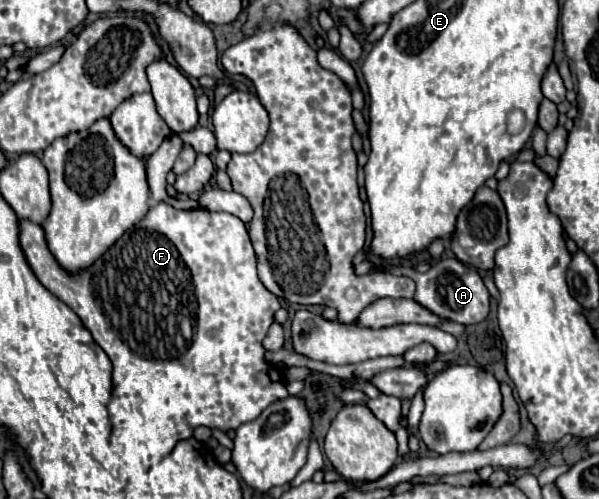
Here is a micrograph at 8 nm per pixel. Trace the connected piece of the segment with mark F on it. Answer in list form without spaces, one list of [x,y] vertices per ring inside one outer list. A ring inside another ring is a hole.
[[[161,201],[155,207],[151,207],[149,213],[137,223],[137,227],[129,229],[103,257],[99,257],[89,269],[83,269],[77,275],[69,275],[67,271],[63,271],[57,265],[51,251],[47,249],[45,235],[41,235],[41,227],[37,223],[31,223],[27,219],[19,219],[19,243],[21,243],[21,249],[25,253],[27,263],[31,265],[35,277],[39,279],[39,283],[79,315],[83,327],[93,335],[95,343],[107,353],[107,357],[113,363],[113,397],[121,397],[121,405],[107,405],[111,425],[113,425],[111,448],[115,451],[117,461],[121,461],[123,465],[135,465],[135,477],[149,477],[149,475],[146,476],[149,469],[159,465],[161,459],[165,459],[167,455],[171,455],[171,451],[175,449],[175,445],[179,441],[191,439],[193,431],[199,425],[205,425],[209,429],[219,429],[219,431],[227,433],[227,431],[237,429],[239,425],[243,425],[247,421],[257,419],[261,415],[261,411],[267,409],[273,401],[283,399],[283,397],[289,395],[289,391],[285,387],[283,373],[279,369],[271,367],[265,361],[265,347],[261,343],[263,337],[265,337],[265,331],[273,323],[273,317],[275,317],[275,313],[277,313],[277,309],[281,305],[279,305],[279,299],[257,277],[257,259],[255,259],[253,245],[249,241],[247,227],[235,215],[205,211],[201,207],[191,209],[191,211],[183,211],[183,209],[175,209],[173,205]],[[121,307],[125,307],[125,315],[123,315],[125,317],[125,333],[123,333],[121,315],[117,313],[117,309],[121,309]]]

